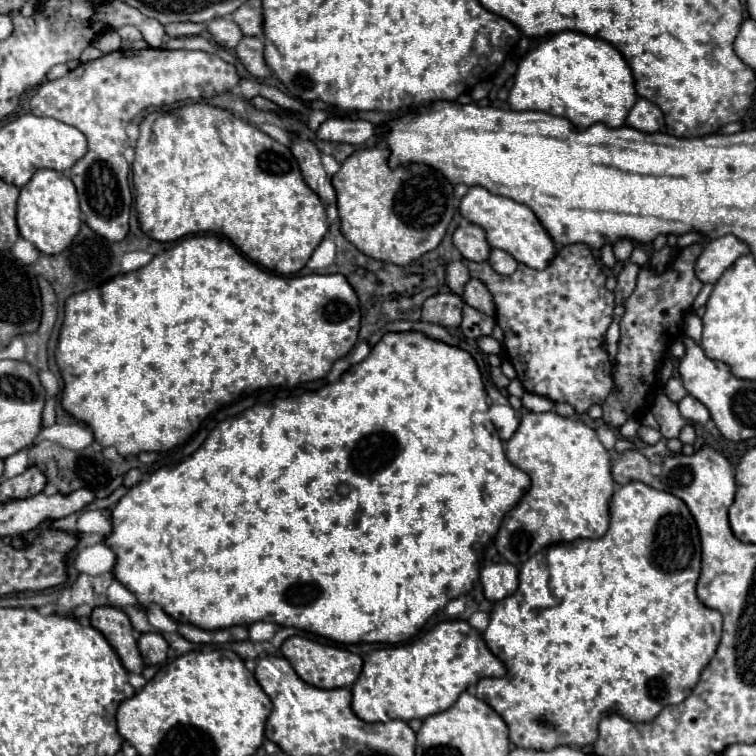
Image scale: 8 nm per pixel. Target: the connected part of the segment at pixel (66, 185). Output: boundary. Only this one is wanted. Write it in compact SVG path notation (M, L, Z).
M38 170L20 190L16 222L20 236L32 242L42 254L60 254L74 240L82 226L78 194L70 178L56 170Z

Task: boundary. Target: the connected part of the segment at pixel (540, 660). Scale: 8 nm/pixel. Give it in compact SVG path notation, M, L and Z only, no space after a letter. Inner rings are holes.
M628 482L620 486L610 500L610 528L598 540L574 540L570 544L554 544L534 554L520 570L518 590L496 602L490 614L490 626L486 628L484 642L490 652L502 660L508 674L506 678L484 678L476 684L476 696L490 704L508 724L510 742L520 748L552 750L554 746L588 746L598 738L598 722L606 714L620 714L630 722L650 722L664 706L680 704L696 686L702 668L714 656L722 636L722 614L704 606L696 596L696 580L700 576L700 538L696 522L686 504L670 492L654 490L644 482Z

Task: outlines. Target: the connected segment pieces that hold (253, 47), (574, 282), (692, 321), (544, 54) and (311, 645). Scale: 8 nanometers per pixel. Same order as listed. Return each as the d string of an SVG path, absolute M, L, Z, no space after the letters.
M244 36L236 46L236 56L254 78L268 78L272 72L264 62L264 40Z
M582 244L564 246L550 260L544 270L534 270L526 264L518 264L512 276L496 274L488 262L468 262L472 278L482 280L496 302L496 322L504 332L504 346L508 360L516 368L518 380L526 392L540 394L552 402L566 402L574 406L578 414L586 414L594 404L602 404L614 388L612 366L604 350L604 336L612 322L614 294L606 290L606 276L598 266L592 250Z
M690 314L686 318L686 332L698 342L700 336L702 336L702 320L696 316L696 314Z
M566 31L543 39L522 58L508 104L512 110L542 110L564 116L574 126L586 128L594 122L622 126L636 98L632 70L612 44L580 32Z
M292 636L282 644L282 656L292 664L292 668L296 670L296 674L316 686L316 688L344 688L344 686L352 686L362 670L362 658L358 654L352 654L344 648L336 648L336 646L328 646L328 644L320 644L302 636Z

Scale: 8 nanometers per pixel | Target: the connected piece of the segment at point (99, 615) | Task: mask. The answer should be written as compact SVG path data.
M98 606L90 614L90 624L100 630L106 640L114 646L116 654L120 656L120 662L126 666L128 672L140 674L144 668L136 638L132 636L132 624L128 616L120 608L112 606Z

